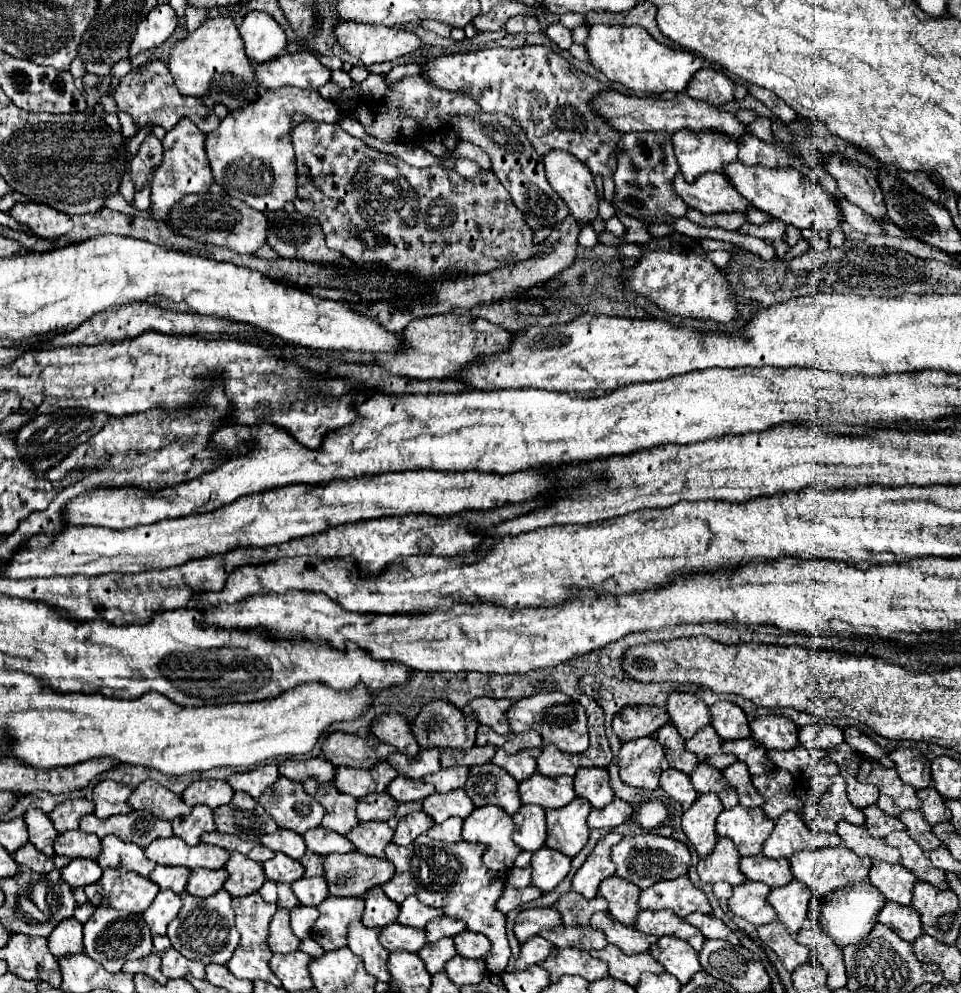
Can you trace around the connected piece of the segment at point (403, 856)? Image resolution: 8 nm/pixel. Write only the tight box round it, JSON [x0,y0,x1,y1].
[382,834,510,974]

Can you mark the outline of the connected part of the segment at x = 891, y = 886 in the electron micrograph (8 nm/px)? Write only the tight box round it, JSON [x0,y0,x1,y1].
[870,860,916,906]

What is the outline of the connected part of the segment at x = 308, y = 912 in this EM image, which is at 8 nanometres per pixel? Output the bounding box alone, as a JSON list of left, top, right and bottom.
[290,906,318,938]

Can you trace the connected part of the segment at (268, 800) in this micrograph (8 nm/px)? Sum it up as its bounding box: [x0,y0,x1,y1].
[258,776,324,834]

